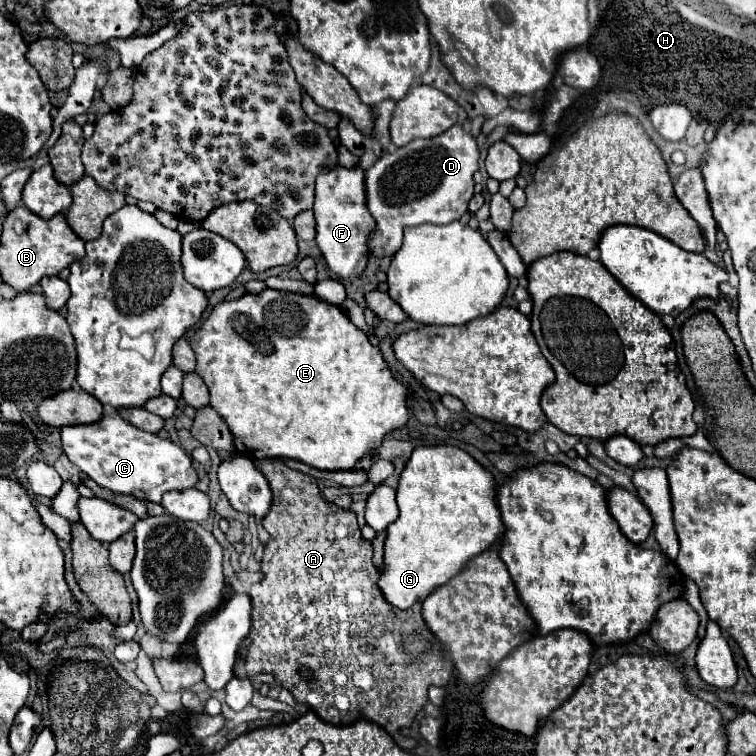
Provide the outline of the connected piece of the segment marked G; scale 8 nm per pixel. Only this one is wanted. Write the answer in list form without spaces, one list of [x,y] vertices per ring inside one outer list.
[[[427,445],[413,451],[399,479],[397,507],[399,519],[387,527],[383,569],[379,571],[377,585],[385,601],[401,611],[411,609],[415,603],[423,603],[429,593],[459,575],[473,557],[487,551],[505,533],[501,511],[495,501],[493,473],[455,445]]]

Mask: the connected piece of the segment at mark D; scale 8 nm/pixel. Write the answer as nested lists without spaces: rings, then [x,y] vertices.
[[[455,125],[445,133],[431,137],[431,139],[415,139],[405,147],[397,147],[393,153],[387,153],[377,159],[373,167],[365,171],[365,201],[367,209],[373,215],[377,229],[369,235],[369,253],[375,257],[393,257],[401,243],[403,243],[403,229],[421,223],[435,223],[447,225],[461,219],[467,213],[469,199],[475,195],[473,191],[473,175],[479,171],[479,147],[475,137],[469,133],[467,127]]]

